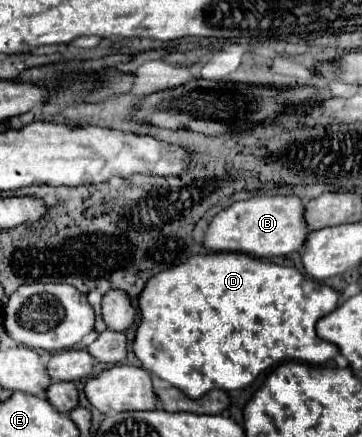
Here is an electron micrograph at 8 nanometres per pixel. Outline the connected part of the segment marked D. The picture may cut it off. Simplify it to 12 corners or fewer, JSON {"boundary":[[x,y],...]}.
{"boundary":[[198,254],[150,278],[134,352],[190,398],[338,348],[340,292]]}

